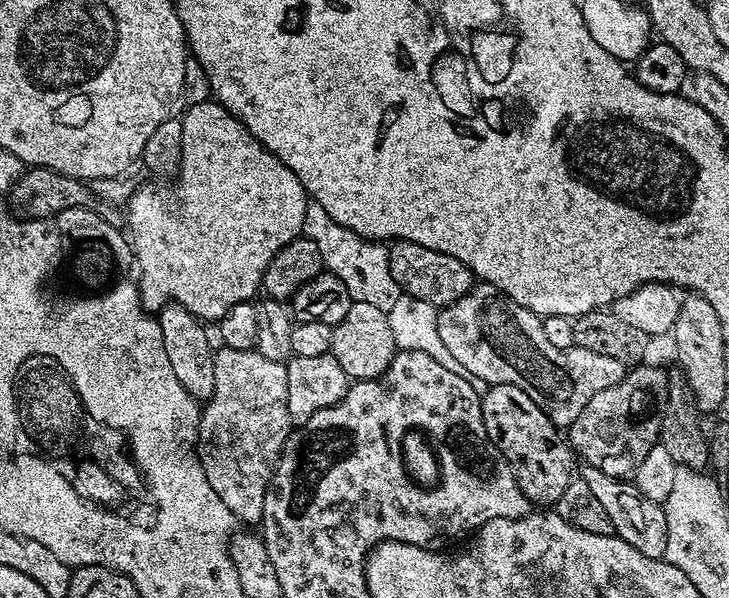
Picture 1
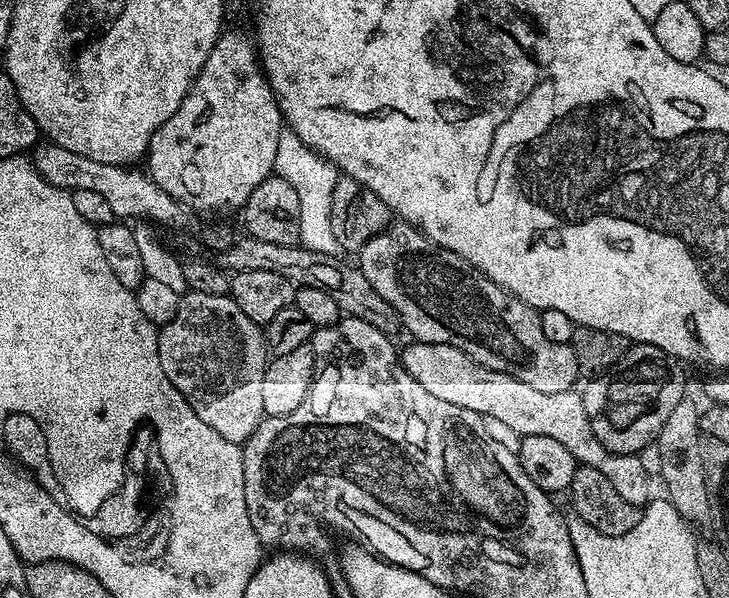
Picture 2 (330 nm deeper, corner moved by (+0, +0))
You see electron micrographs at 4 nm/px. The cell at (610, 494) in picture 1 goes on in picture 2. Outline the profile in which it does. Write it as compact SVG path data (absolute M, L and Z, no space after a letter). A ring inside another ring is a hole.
M409 343L409 348L399 353L400 364L419 382L425 390L445 402L454 402L454 406L466 406L466 410L474 410L480 416L498 418L510 430L514 430L522 438L542 434L546 438L554 438L574 454L577 465L585 464L602 475L614 485L614 490L626 498L626 502L637 506L647 505L653 499L653 477L646 474L639 455L614 454L598 442L598 434L594 434L594 426L590 426L590 418L586 418L584 397L579 391L546 394L543 390L534 390L534 386L526 386L526 382L518 382L510 374L502 374L498 370L490 370L482 366L474 358L470 358L462 350L449 344Z

